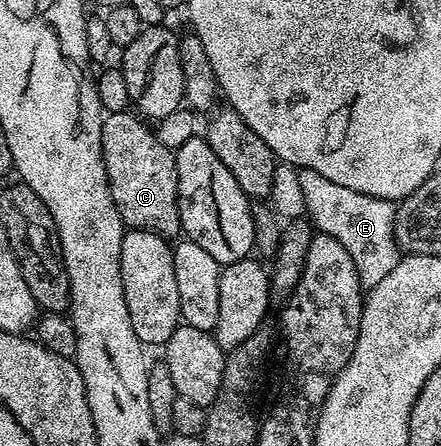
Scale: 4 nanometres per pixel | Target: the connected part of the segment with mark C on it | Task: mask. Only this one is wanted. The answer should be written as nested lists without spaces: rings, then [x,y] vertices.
[[[129,109],[106,114],[101,124],[101,156],[107,169],[111,197],[126,228],[156,231],[169,237],[181,231],[177,208],[177,160],[174,152],[160,143],[156,130],[144,118]]]

